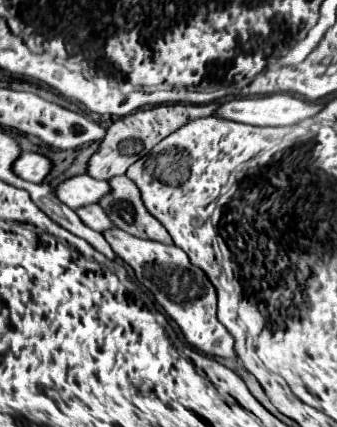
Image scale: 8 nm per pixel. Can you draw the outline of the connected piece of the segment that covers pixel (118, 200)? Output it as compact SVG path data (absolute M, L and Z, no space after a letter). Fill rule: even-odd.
M127 176L111 178L109 186L111 194L107 194L107 198L101 198L101 202L97 204L103 206L105 214L111 216L111 222L115 222L117 228L125 230L131 236L173 244L169 232L161 226L161 222L157 222L147 212L139 188Z

